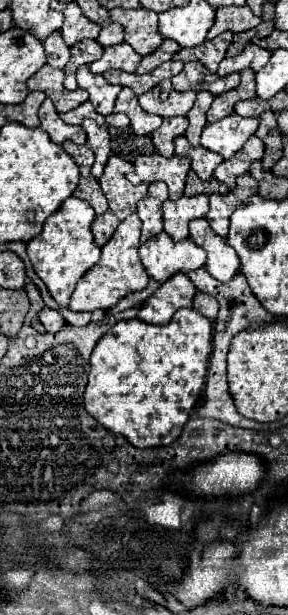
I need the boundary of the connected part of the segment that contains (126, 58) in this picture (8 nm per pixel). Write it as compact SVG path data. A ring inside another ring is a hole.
M122 42L118 46L104 48L104 56L90 64L90 72L104 74L106 70L112 70L112 68L124 70L124 72L136 72L140 60L142 60L142 56L136 54L130 44Z

